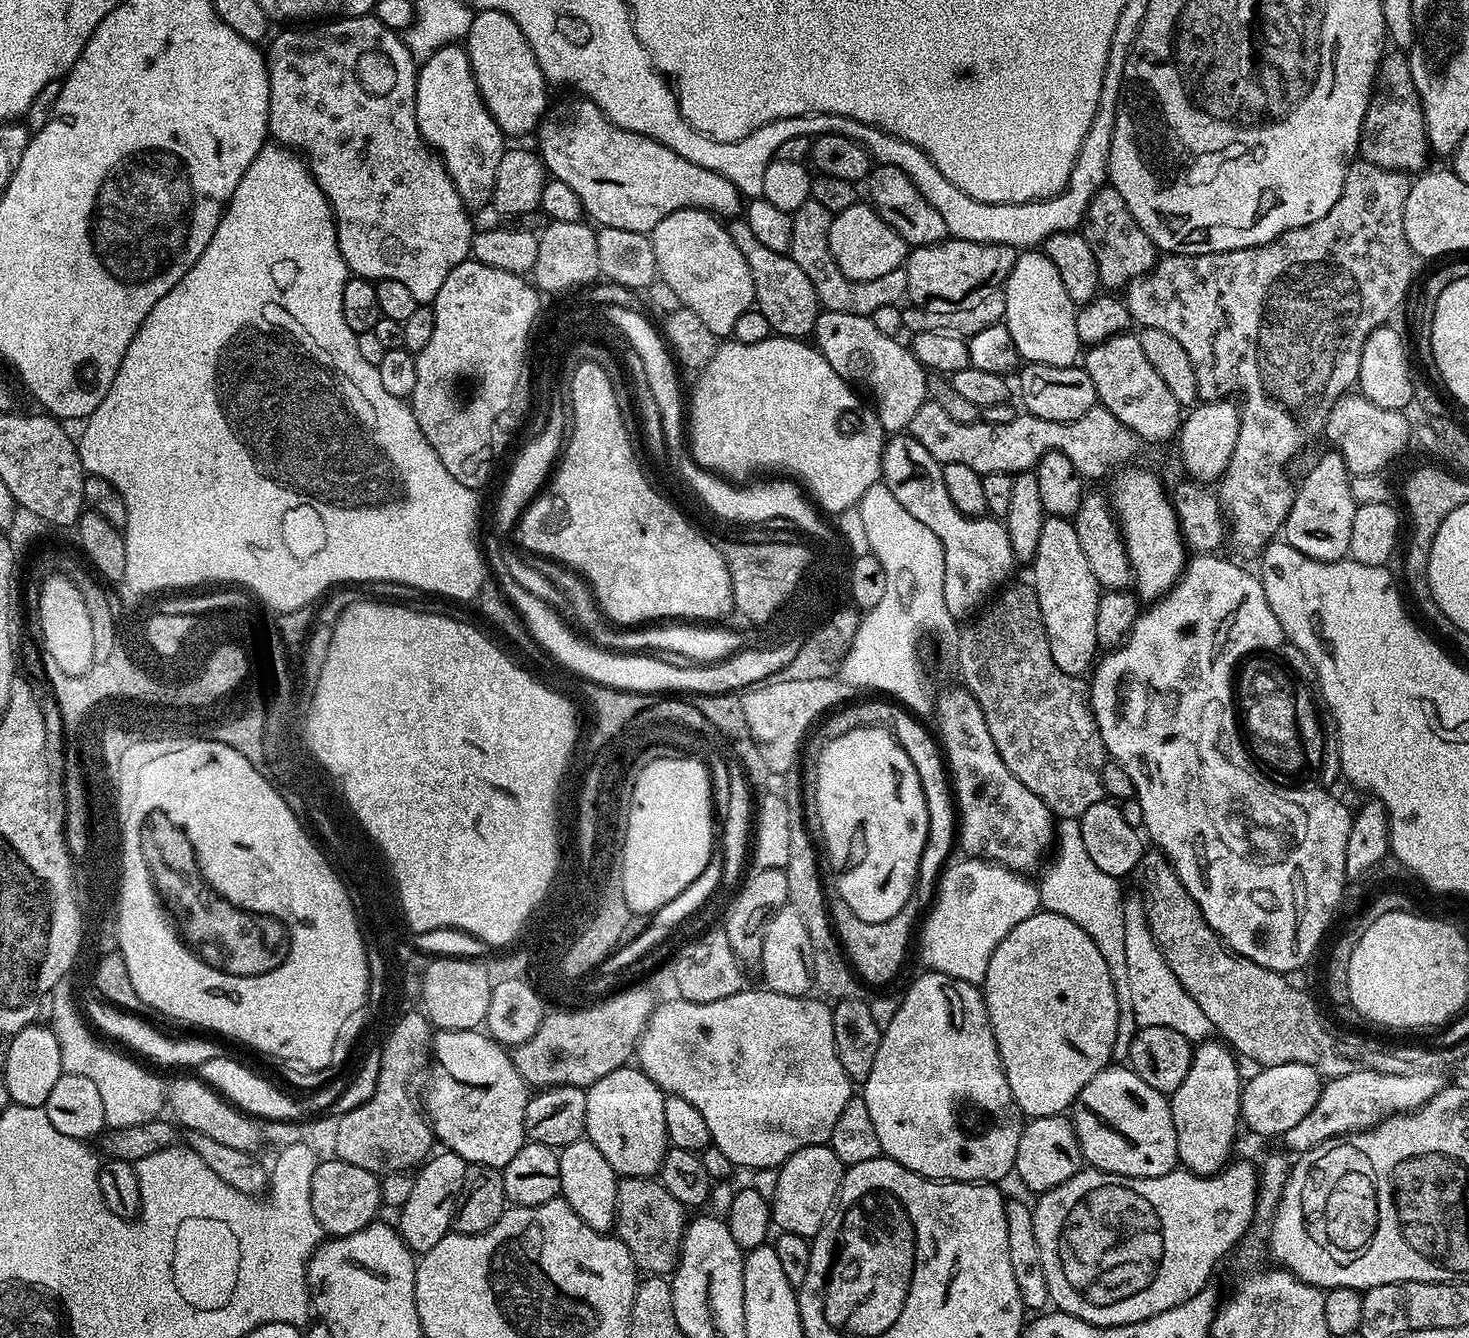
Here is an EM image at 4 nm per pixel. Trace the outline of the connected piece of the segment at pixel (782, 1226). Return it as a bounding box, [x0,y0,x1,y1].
[770,1144,845,1238]

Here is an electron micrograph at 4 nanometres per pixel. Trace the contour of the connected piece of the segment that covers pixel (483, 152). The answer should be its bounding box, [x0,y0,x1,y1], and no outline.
[416,44,506,210]

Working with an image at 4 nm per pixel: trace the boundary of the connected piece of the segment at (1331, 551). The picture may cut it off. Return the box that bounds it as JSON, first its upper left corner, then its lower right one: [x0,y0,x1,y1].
[1282,454,1357,560]

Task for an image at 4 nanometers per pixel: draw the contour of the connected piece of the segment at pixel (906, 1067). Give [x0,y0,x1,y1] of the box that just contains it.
[862,971,1025,1182]

